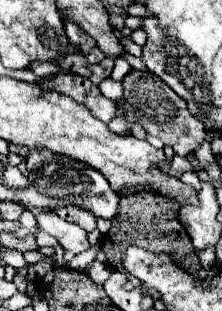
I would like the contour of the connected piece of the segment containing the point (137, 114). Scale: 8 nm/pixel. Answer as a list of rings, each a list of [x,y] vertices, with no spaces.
[[[132,68],[122,78],[122,86],[124,86],[124,102],[116,102],[116,118],[108,122],[110,130],[114,130],[120,136],[128,136],[130,128],[134,124],[140,124],[146,130],[146,134],[160,138],[178,156],[190,156],[196,152],[196,148],[200,148],[202,140],[206,138],[204,124],[200,124],[200,120],[196,120],[188,112],[186,102],[164,80],[160,80],[150,70]]]

